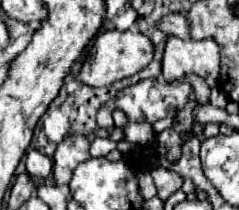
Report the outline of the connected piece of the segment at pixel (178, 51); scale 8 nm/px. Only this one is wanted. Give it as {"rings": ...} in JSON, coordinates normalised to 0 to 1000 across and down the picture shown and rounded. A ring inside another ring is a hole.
{"rings":[[[707,176],[682,252],[690,386],[757,376],[766,357],[833,357],[874,414],[908,405],[916,367],[916,214],[883,186],[808,195]]]}

